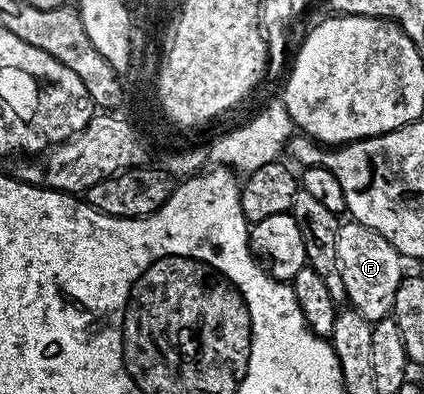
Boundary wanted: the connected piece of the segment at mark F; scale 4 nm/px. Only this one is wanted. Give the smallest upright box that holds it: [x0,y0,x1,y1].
[336,220,404,323]

